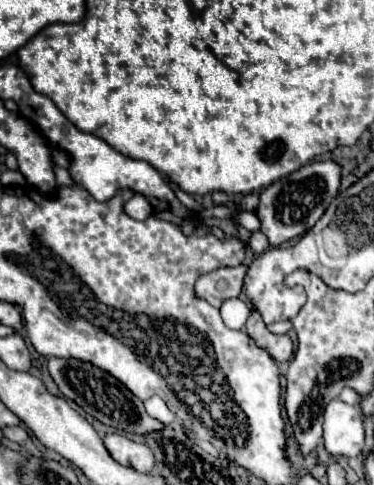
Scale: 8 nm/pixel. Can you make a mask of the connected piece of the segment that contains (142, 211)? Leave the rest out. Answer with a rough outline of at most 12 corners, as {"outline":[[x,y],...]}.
{"outline":[[134,194],[124,212],[136,220],[148,218],[154,210],[146,196]]}

